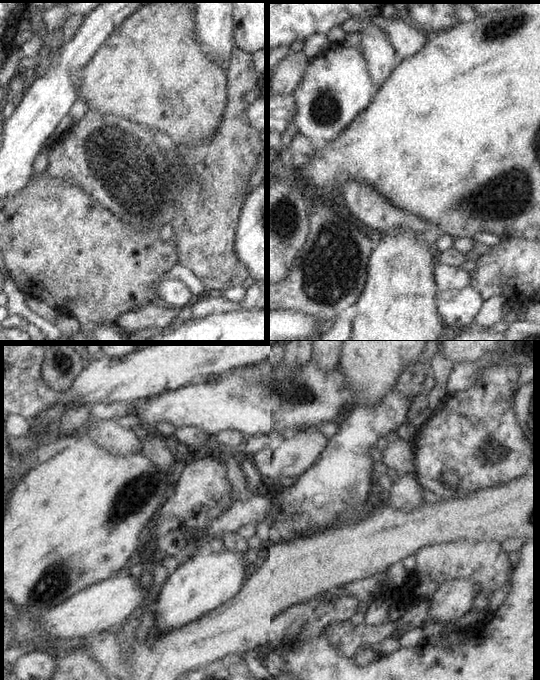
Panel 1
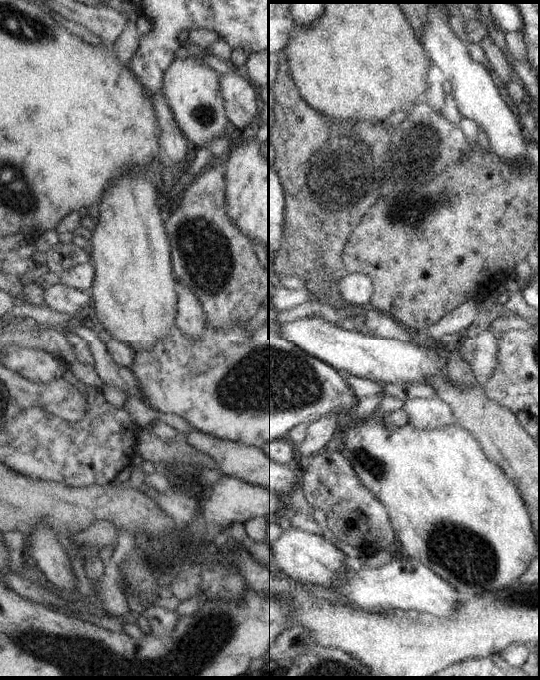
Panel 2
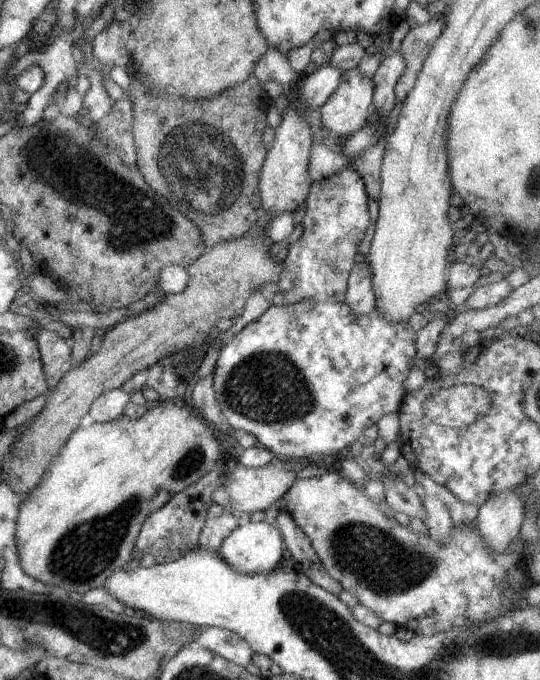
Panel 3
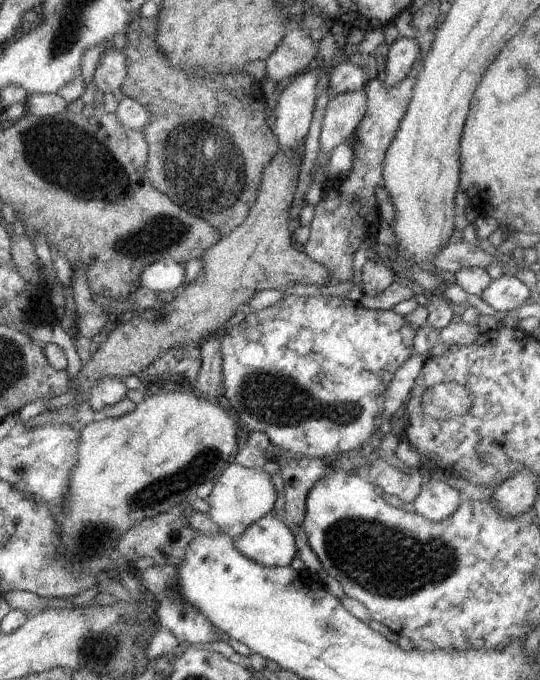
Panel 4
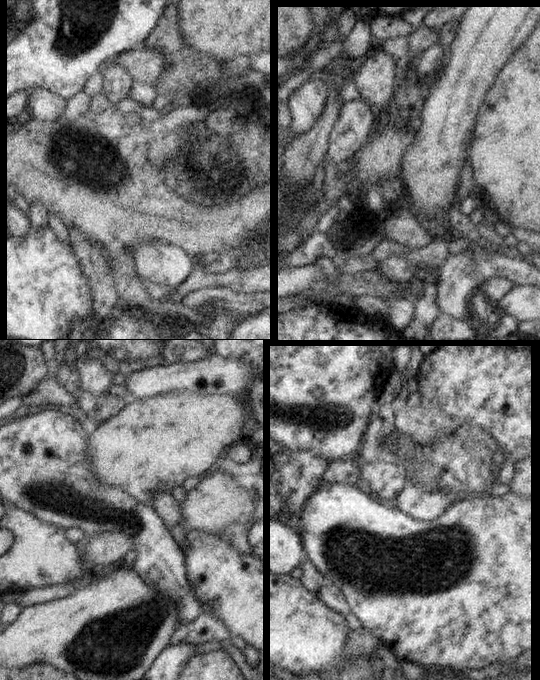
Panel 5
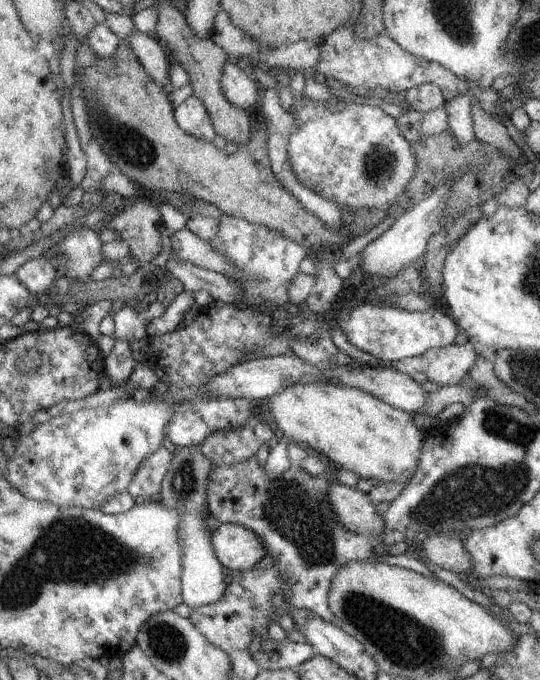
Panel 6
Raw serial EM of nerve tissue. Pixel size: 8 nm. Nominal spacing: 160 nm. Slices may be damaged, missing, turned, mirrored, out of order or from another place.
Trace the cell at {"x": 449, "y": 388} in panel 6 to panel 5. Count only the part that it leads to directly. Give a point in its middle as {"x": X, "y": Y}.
{"x": 102, "y": 407}

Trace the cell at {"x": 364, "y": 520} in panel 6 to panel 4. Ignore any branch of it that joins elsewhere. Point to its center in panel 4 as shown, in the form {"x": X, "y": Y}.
{"x": 241, "y": 496}

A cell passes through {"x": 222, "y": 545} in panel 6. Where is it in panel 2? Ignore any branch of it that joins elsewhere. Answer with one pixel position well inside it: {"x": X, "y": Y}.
{"x": 311, "y": 559}

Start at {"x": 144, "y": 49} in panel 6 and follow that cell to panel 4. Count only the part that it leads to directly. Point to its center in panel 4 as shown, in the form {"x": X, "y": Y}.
{"x": 345, "y": 77}

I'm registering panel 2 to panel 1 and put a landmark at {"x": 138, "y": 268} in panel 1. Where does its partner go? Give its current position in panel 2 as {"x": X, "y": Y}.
{"x": 393, "y": 268}

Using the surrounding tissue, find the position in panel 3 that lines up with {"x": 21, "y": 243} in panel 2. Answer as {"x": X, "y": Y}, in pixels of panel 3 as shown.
{"x": 515, "y": 244}

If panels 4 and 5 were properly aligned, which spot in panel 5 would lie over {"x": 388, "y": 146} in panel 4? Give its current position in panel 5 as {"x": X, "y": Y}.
{"x": 396, "y": 153}

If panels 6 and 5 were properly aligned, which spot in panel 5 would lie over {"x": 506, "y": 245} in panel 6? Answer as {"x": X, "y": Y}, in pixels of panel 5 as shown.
{"x": 39, "y": 243}

